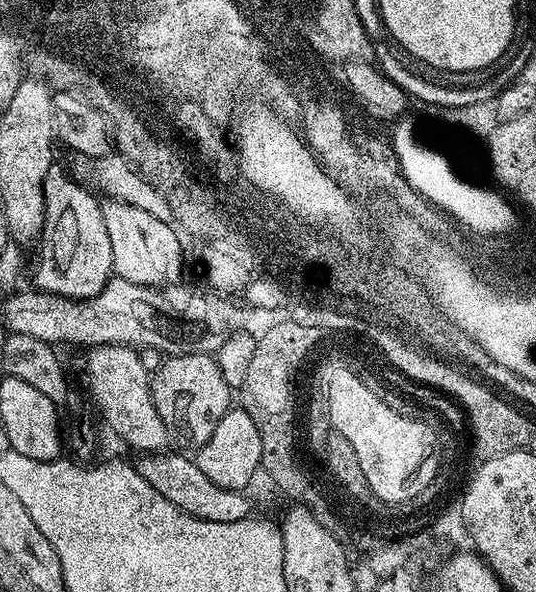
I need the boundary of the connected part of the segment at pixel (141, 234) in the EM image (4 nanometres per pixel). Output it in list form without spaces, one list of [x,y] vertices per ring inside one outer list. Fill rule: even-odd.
[[[109,199],[101,202],[104,215],[104,227],[108,227],[108,240],[112,243],[112,263],[117,276],[128,279],[128,283],[140,283],[148,287],[174,287],[182,277],[182,242],[179,230],[170,221],[156,219],[156,215],[148,215],[148,211],[140,211],[140,207],[132,207],[128,203],[120,203]]]

